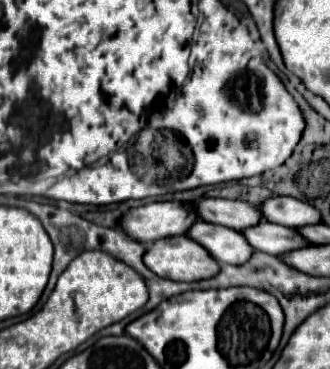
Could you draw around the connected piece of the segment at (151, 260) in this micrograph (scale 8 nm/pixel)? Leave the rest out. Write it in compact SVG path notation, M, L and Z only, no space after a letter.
M190 236L162 238L144 254L144 264L160 278L198 282L220 272L220 264Z

